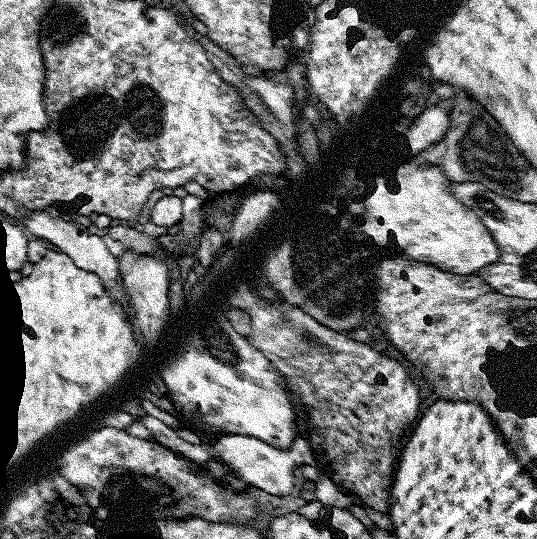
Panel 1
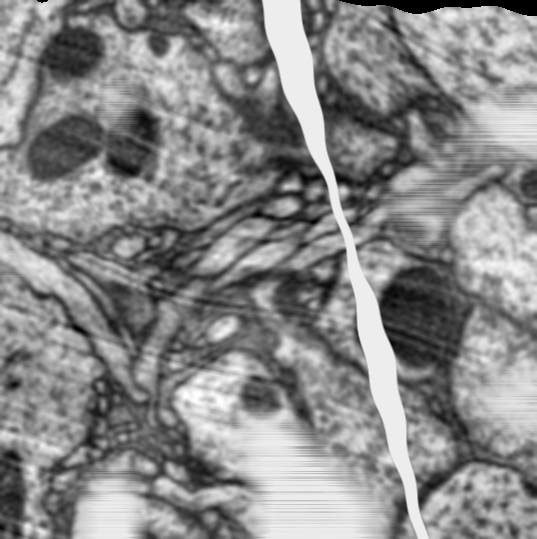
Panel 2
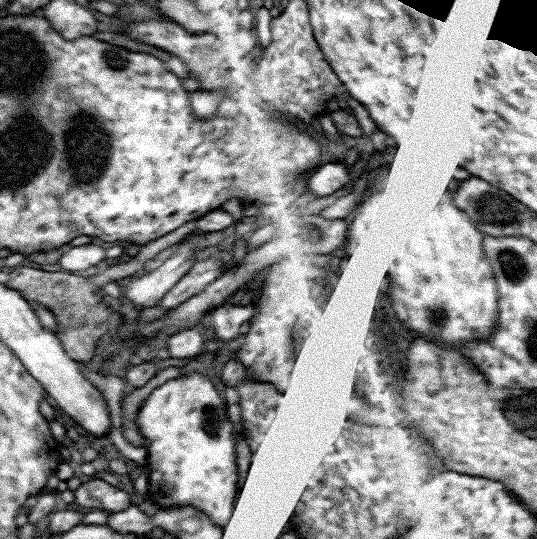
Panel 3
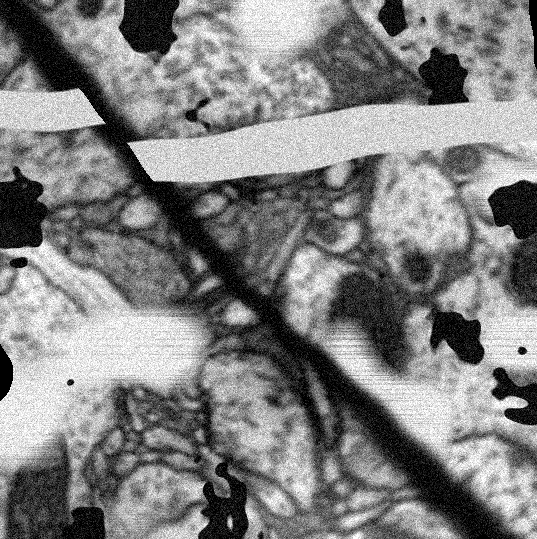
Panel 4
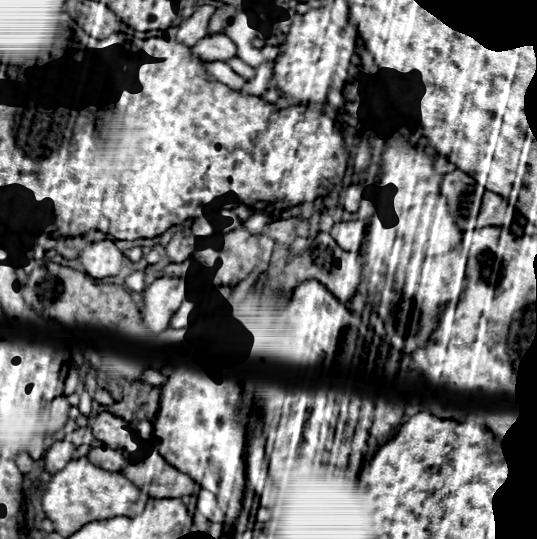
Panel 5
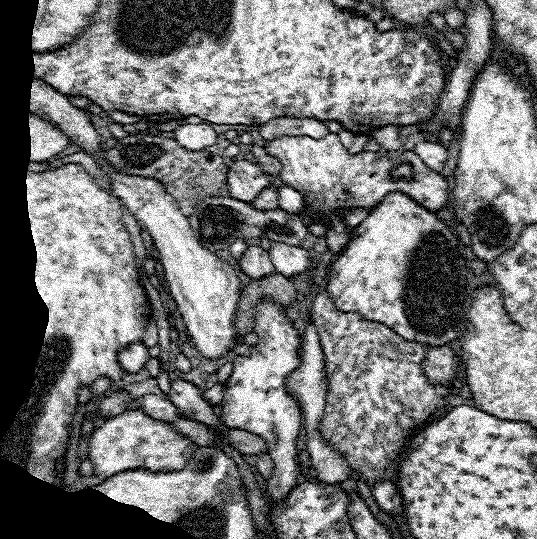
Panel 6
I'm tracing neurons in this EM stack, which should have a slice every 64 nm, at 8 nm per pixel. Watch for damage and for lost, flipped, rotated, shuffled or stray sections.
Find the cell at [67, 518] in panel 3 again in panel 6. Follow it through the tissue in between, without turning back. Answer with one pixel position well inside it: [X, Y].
[118, 403]

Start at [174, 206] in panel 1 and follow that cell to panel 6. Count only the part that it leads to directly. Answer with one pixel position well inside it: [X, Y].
[196, 137]

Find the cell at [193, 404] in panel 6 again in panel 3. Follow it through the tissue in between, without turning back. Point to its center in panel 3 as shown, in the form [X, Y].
[93, 494]

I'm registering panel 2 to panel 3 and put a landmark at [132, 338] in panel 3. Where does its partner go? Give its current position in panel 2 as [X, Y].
[174, 325]

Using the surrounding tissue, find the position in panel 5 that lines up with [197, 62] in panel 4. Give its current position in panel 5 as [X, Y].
[218, 132]

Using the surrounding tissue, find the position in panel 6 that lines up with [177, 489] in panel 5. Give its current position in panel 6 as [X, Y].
[236, 443]

